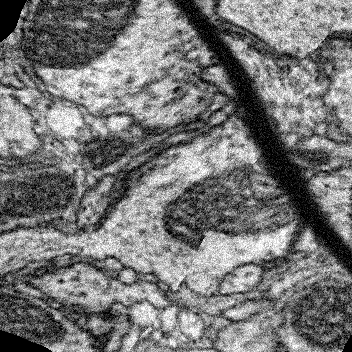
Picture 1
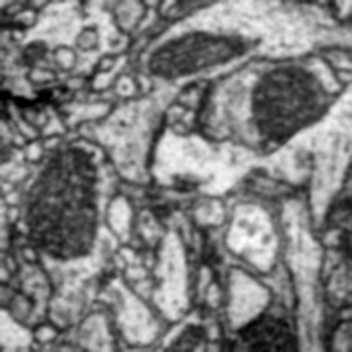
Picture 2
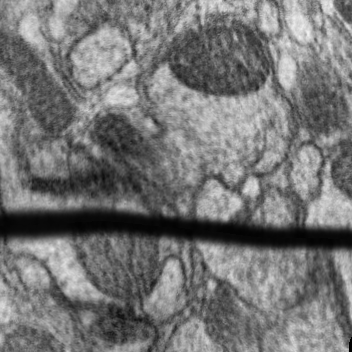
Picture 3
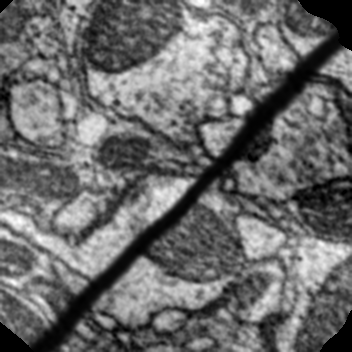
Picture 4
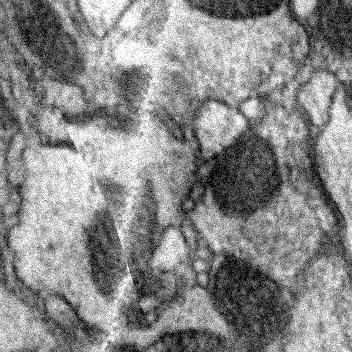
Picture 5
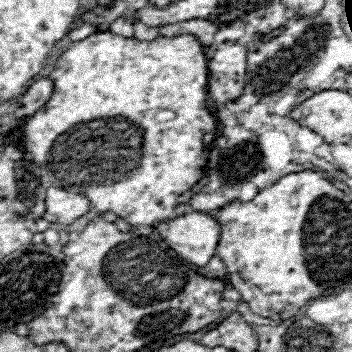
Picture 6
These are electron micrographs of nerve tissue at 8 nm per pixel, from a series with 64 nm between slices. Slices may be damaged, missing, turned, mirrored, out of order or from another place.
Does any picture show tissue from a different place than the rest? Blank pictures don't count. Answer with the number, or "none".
2

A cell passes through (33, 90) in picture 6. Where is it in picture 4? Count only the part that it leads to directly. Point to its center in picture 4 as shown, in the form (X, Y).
(169, 320)

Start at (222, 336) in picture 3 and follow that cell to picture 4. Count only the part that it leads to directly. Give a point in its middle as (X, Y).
(347, 212)

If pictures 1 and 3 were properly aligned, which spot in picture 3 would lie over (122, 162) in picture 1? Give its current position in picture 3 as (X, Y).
(107, 156)

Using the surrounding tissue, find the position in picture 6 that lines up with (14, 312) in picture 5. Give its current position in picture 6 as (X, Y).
(36, 45)

